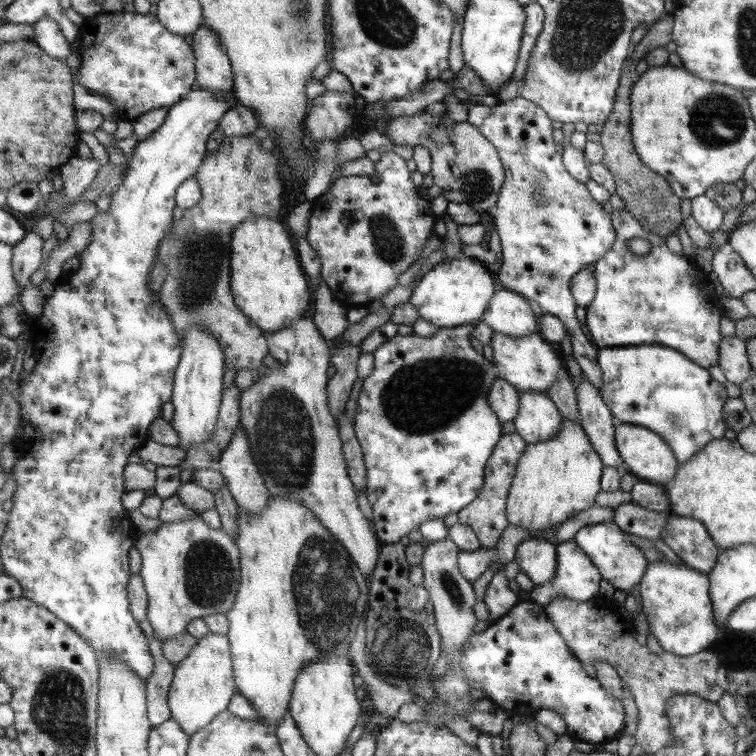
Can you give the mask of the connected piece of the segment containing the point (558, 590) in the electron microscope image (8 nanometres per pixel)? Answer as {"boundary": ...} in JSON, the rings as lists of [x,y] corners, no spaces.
{"boundary":[[[573,540],[558,544],[557,562],[552,582],[534,585],[529,600],[545,608],[555,598],[585,602],[597,596],[602,575]]]}

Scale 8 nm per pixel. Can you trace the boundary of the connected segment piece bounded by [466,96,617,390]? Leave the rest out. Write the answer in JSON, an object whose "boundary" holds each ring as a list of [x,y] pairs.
{"boundary":[[[515,96],[499,100],[493,107],[473,104],[467,107],[466,121],[493,144],[505,170],[498,200],[490,211],[500,238],[501,266],[496,272],[499,285],[535,301],[543,314],[558,318],[566,326],[582,376],[599,390],[597,349],[585,338],[587,333],[575,319],[577,304],[570,292],[570,281],[585,264],[598,261],[614,244],[617,234],[609,214],[600,203],[593,202],[585,185],[565,170],[551,140],[551,119],[536,103]]]}

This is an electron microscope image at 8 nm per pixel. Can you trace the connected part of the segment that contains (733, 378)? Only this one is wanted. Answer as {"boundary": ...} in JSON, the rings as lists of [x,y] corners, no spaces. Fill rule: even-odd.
{"boundary":[[[733,336],[718,343],[719,360],[717,366],[721,369],[727,382],[739,386],[753,372],[747,359],[744,342]]]}

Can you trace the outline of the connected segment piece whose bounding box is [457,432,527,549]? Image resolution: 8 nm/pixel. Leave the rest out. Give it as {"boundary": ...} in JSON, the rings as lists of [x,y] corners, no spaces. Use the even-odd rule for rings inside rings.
{"boundary":[[[516,432],[503,433],[498,444],[495,445],[494,452],[491,453],[490,460],[487,461],[482,492],[479,492],[475,500],[457,513],[458,522],[471,528],[479,539],[480,547],[494,548],[495,544],[498,544],[499,537],[502,536],[503,529],[507,526],[507,494],[510,492],[511,481],[514,480],[515,467],[519,457],[523,456],[526,445],[525,440]]]}

